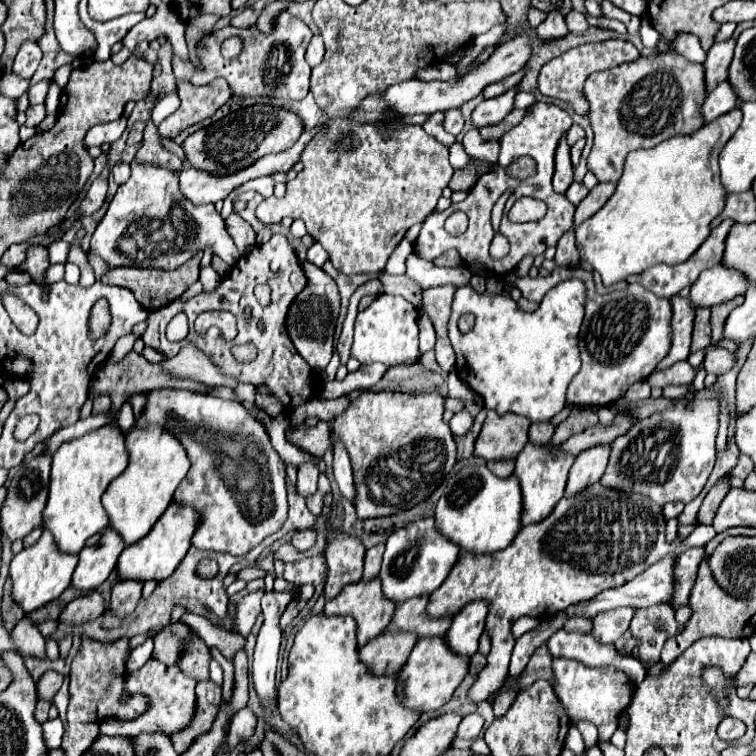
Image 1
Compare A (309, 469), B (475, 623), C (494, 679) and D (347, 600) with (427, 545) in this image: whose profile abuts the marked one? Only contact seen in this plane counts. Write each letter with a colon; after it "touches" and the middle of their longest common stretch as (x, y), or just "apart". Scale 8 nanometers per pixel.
A: apart
B: apart
C: touches (446, 576)
D: touches (383, 593)

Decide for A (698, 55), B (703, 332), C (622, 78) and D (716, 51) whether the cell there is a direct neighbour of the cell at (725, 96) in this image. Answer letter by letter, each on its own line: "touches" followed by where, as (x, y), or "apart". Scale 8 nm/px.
A: apart
B: apart
C: touches (700, 109)
D: touches (716, 86)

